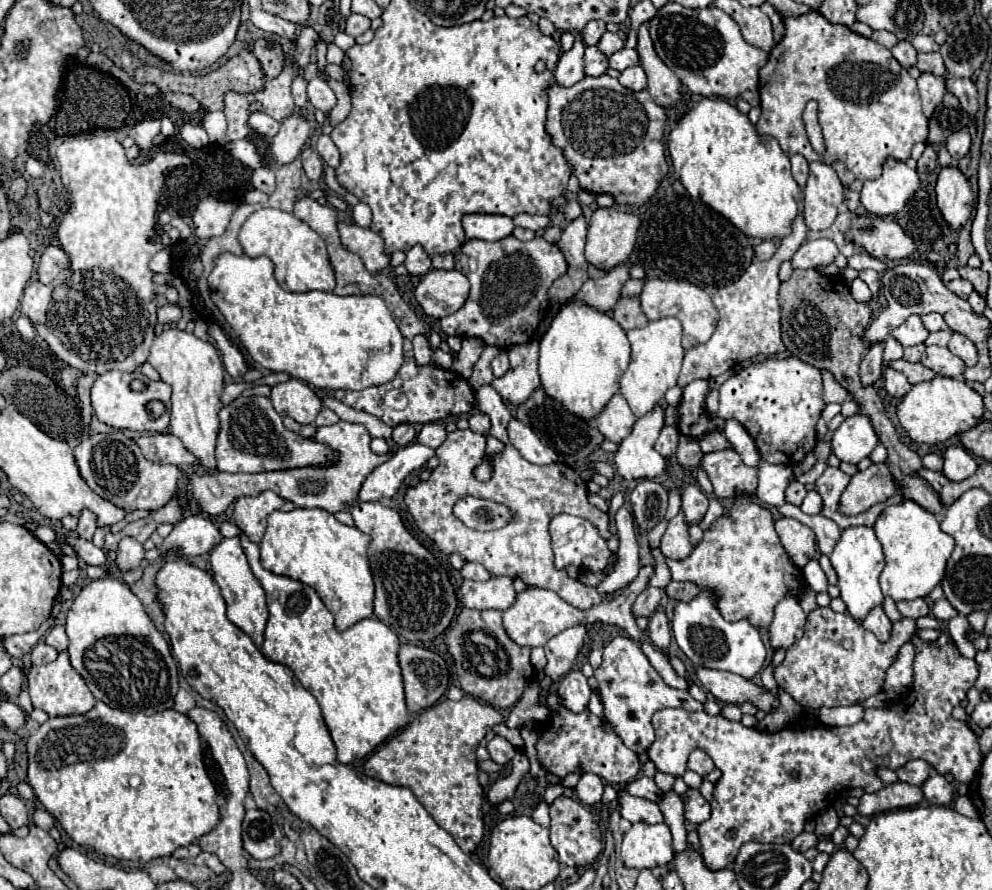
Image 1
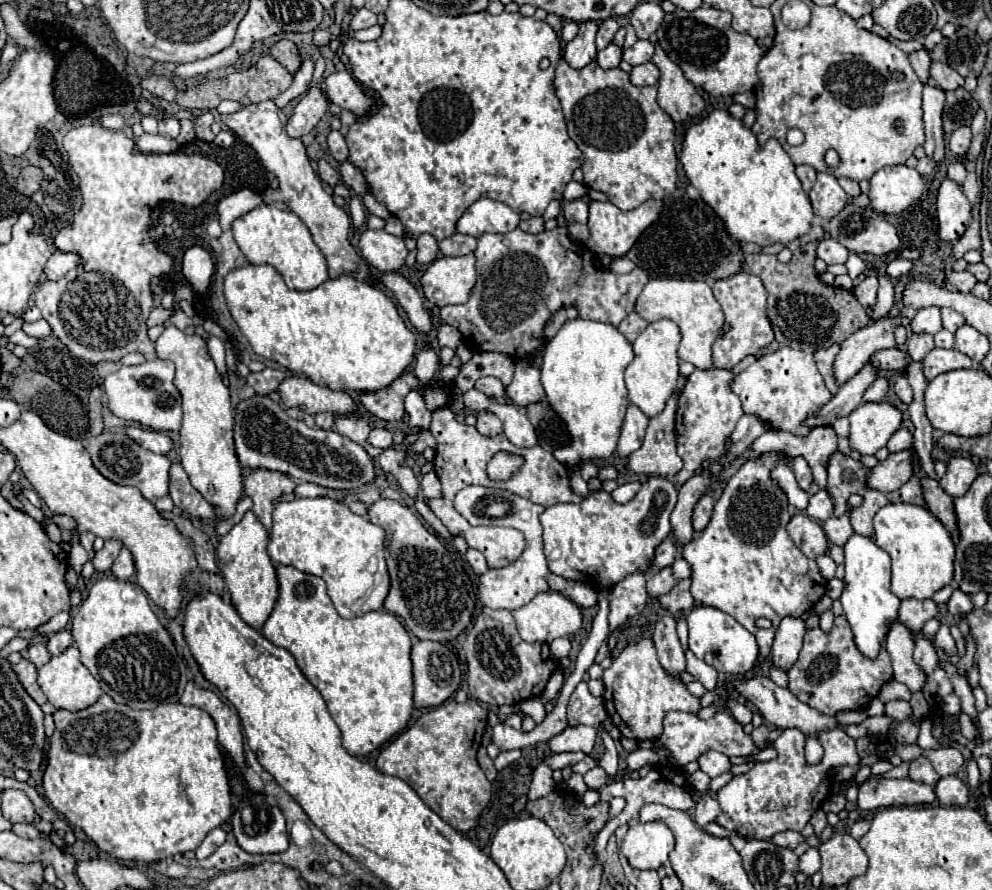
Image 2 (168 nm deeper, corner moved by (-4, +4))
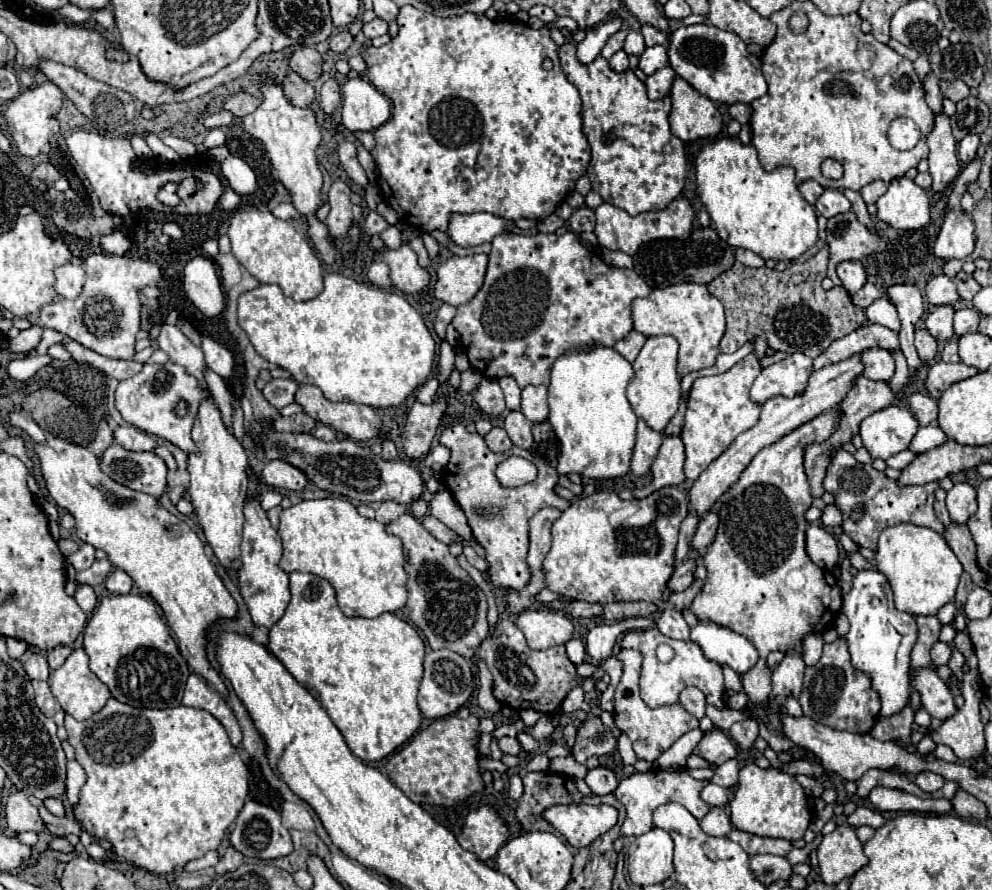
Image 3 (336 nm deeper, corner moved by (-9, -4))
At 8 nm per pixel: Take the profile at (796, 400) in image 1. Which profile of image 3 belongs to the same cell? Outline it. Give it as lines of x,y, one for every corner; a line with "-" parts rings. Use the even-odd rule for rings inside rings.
791,354
789,358
767,366
753,382
751,388
751,400
753,402
767,402
767,398
773,398
775,394
791,396
799,394
803,386
807,386
807,378
813,370
813,360
805,354

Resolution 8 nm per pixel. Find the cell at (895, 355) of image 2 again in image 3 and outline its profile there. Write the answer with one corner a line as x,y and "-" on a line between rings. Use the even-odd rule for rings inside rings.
865,350
861,362
863,376
869,380
889,380
895,374
895,360
887,350

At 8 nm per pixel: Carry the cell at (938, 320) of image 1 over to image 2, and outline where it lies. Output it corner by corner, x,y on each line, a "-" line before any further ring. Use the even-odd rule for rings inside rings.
942,308
940,312
942,312
942,326
944,326
946,330
956,332
956,330
964,324
964,318
962,318
956,310
952,310
952,308

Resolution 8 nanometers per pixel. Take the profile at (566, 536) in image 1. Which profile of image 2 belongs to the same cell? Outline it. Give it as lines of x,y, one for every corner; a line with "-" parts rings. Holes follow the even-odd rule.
650,476
628,504
616,504
596,480
590,496
580,504
554,504
540,516
544,528
544,554
550,572
584,582
596,590
616,586
624,576
646,570
654,548
670,534
670,512
676,488
668,478

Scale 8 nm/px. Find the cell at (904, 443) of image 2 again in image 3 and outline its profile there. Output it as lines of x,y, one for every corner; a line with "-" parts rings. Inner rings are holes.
921,426
919,432
915,434
909,450
921,454
921,452
937,448
937,446
941,446
945,442
947,442
947,436
945,436
945,432
939,426
925,426
925,428

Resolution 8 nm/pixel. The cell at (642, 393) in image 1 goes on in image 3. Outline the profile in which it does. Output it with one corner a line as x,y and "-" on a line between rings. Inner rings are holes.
653,336
647,338
643,350
633,362
635,378
627,386
627,400
635,414
645,420
645,424
657,432
663,432
667,422
677,414
679,400
681,400
681,386
677,366
677,340
673,336

